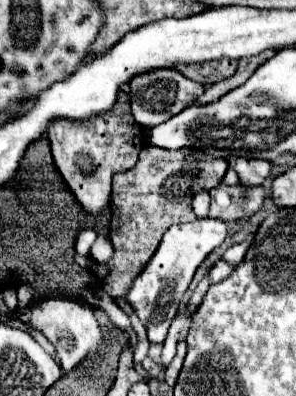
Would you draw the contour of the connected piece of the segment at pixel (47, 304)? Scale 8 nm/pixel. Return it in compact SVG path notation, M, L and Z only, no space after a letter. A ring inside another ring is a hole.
M46 299L34 307L26 307L20 311L20 321L44 333L44 337L56 347L60 365L66 373L78 367L84 361L84 357L96 355L96 351L102 347L102 341L104 341L102 327L96 321L94 311L72 299Z

